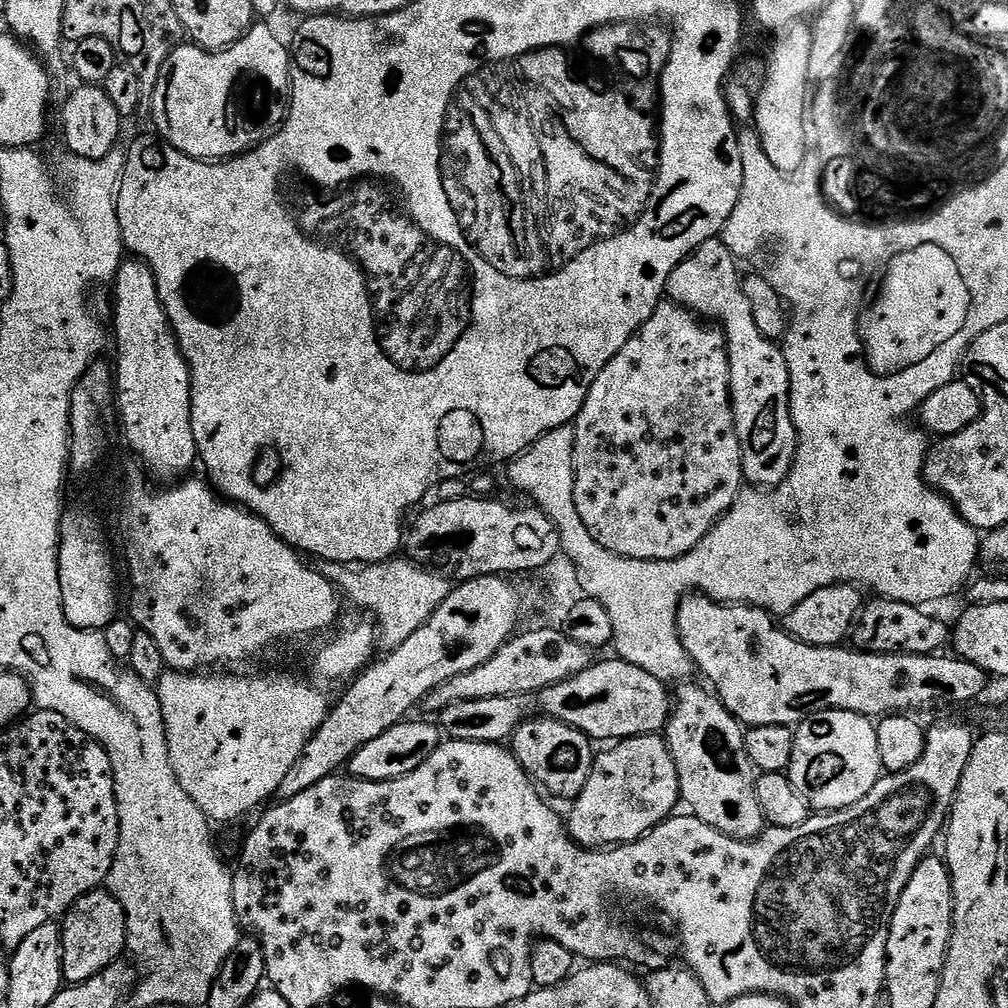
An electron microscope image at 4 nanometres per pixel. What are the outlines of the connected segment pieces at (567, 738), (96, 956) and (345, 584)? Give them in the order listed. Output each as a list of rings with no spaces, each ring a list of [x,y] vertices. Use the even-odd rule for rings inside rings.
[[[542,715],[524,720],[512,736],[510,750],[528,771],[529,778],[549,797],[561,796],[565,802],[571,802],[580,795],[582,786],[586,786],[586,778],[590,778],[594,759],[593,741],[574,726],[561,720],[551,720]]]
[[[97,890],[80,896],[72,911],[62,920],[62,966],[68,984],[81,984],[94,974],[106,970],[125,955],[128,935],[126,914],[122,906],[107,890]]]
[[[408,558],[400,559],[383,560],[381,564],[324,564],[322,568],[324,577],[336,585],[347,603],[349,600],[369,612],[367,615],[378,625],[379,643],[388,650],[406,642],[453,590],[453,585],[436,573],[439,571],[429,570]]]

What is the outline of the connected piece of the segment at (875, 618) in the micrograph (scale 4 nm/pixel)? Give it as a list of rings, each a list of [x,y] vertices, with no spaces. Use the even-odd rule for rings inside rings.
[[[872,598],[865,603],[850,640],[857,649],[902,656],[931,656],[947,649],[950,628],[940,620],[927,616],[923,607],[906,602]],[[856,643],[856,644],[855,644]],[[945,647],[945,648],[944,648]]]

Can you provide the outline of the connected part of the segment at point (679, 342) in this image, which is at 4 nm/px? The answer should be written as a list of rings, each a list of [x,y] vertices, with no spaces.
[[[661,302],[654,314],[641,328],[614,354],[614,358],[594,378],[594,386],[590,386],[590,394],[586,394],[586,402],[577,414],[574,427],[574,506],[578,506],[578,515],[582,518],[582,526],[590,530],[590,538],[598,542],[598,546],[606,546],[616,556],[627,560],[677,560],[682,558],[722,519],[730,510],[736,497],[742,491],[744,479],[744,455],[738,442],[738,430],[734,426],[732,413],[732,395],[730,394],[730,362],[728,346],[724,342],[724,334],[719,327],[697,318],[680,304]]]

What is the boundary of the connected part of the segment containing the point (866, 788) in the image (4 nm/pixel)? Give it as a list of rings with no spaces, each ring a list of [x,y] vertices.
[[[846,710],[815,712],[795,725],[794,750],[786,775],[813,813],[840,812],[862,802],[882,775],[876,724],[869,717]]]

